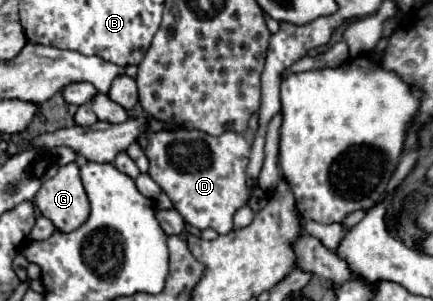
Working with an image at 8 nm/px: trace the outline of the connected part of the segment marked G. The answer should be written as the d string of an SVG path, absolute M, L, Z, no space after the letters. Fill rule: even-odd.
M70 162L62 166L54 178L46 180L38 190L34 204L62 232L82 226L90 214L90 202L80 182L78 164Z

